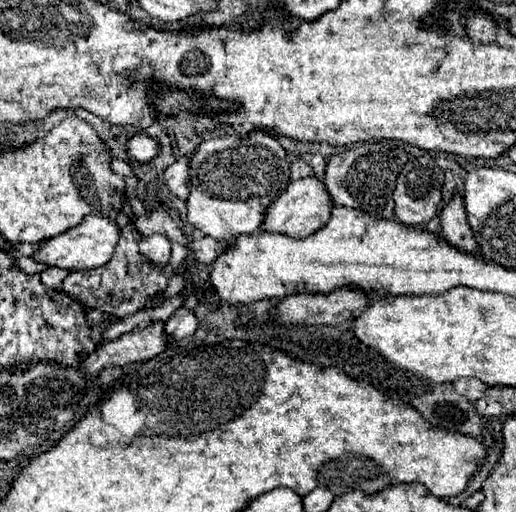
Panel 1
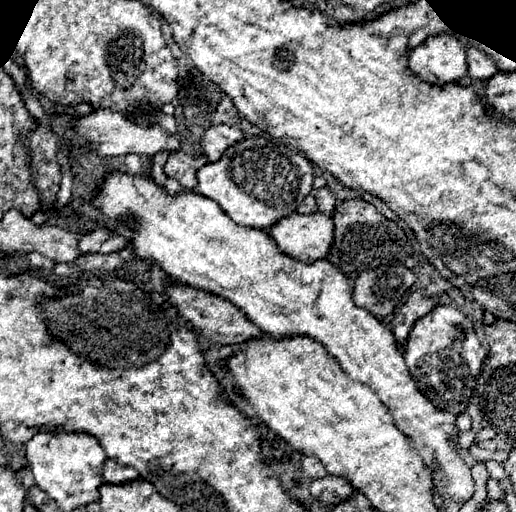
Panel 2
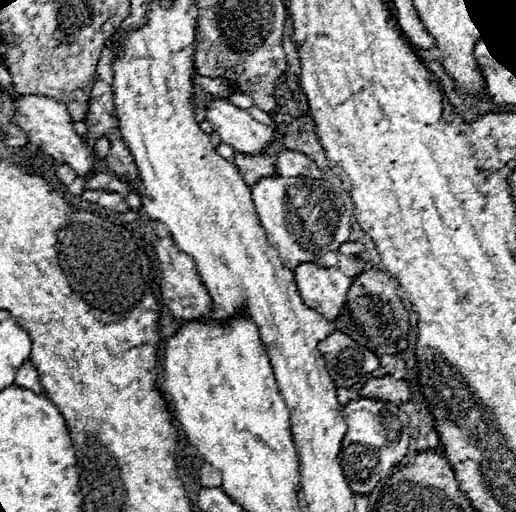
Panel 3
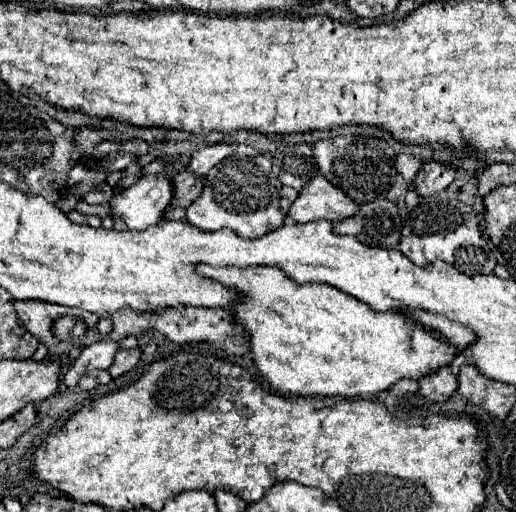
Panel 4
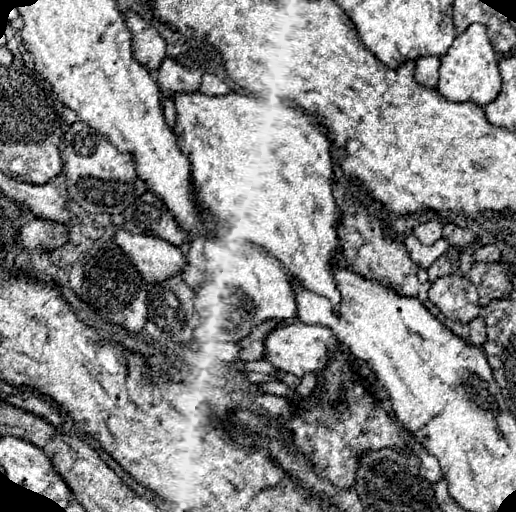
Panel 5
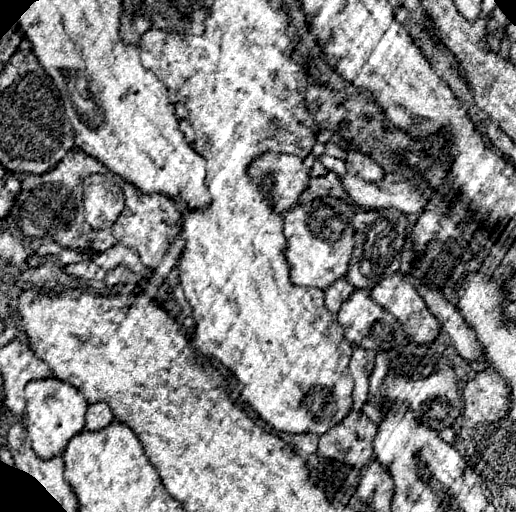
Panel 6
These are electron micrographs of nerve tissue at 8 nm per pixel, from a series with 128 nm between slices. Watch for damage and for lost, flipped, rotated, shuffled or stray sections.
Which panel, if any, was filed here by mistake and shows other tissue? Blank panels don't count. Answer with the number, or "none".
none

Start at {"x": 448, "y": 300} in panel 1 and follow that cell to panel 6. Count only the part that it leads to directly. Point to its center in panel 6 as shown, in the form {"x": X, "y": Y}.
{"x": 241, "y": 83}

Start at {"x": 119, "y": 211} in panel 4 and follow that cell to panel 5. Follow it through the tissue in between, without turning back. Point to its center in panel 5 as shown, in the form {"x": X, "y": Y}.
{"x": 298, "y": 348}

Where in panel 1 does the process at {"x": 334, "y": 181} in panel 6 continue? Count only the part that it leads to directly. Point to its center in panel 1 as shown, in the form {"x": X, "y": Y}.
{"x": 159, "y": 223}

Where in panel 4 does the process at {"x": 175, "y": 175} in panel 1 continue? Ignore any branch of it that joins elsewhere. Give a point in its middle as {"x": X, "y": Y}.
{"x": 207, "y": 157}

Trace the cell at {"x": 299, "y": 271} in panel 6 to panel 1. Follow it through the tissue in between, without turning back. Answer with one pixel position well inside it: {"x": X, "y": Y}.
{"x": 233, "y": 180}

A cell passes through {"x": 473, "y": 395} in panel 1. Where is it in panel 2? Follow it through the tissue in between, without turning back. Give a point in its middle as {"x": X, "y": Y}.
{"x": 314, "y": 470}

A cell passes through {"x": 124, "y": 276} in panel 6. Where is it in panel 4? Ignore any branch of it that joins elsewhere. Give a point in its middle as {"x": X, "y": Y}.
{"x": 125, "y": 360}

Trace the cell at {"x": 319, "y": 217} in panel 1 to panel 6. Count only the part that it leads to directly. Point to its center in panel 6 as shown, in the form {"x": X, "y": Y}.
{"x": 397, "y": 295}

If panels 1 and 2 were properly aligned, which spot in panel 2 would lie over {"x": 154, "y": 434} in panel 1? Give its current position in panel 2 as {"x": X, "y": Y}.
{"x": 32, "y": 330}

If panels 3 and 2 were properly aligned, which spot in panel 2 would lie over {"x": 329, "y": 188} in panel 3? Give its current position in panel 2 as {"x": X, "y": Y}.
{"x": 277, "y": 148}

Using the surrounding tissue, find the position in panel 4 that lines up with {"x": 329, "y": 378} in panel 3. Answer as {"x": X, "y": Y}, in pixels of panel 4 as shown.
{"x": 384, "y": 246}

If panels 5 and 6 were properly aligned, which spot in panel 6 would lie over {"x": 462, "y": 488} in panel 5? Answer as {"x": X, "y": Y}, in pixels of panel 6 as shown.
{"x": 113, "y": 9}

